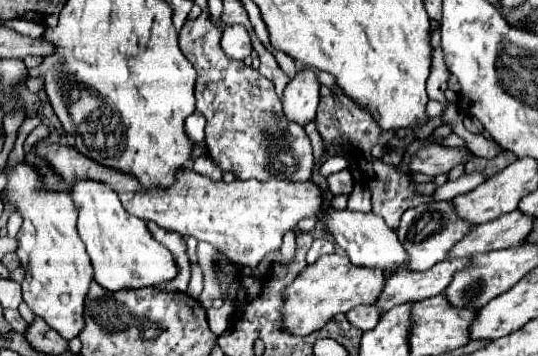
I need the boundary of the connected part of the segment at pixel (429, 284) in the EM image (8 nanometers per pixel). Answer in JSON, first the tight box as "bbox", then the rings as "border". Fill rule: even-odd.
{"bbox":[375,259,469,311],"border":[[[445,259],[427,271],[397,271],[385,279],[385,287],[375,301],[375,307],[389,311],[395,305],[441,295],[451,283],[453,273],[463,269],[469,259]]]}

